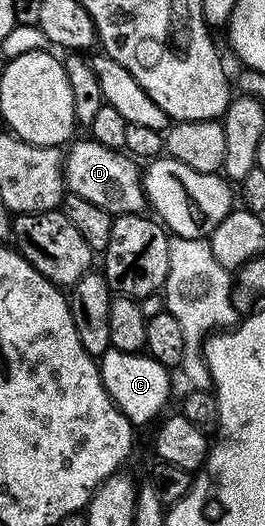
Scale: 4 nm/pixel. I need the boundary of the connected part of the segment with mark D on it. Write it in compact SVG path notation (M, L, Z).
M91 138L74 139L68 145L65 157L65 186L72 195L87 198L114 216L126 216L132 212L141 214L146 211L145 185L143 172L138 161L124 151L107 146L99 146Z

